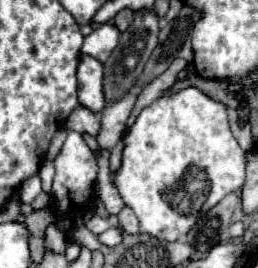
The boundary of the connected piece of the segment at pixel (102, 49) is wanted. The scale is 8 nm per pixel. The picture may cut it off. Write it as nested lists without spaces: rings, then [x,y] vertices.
[[[101,24],[99,28],[95,28],[89,36],[85,36],[85,42],[81,46],[81,56],[93,56],[99,62],[105,62],[111,52],[115,50],[117,42],[119,42],[119,30],[113,24]]]

